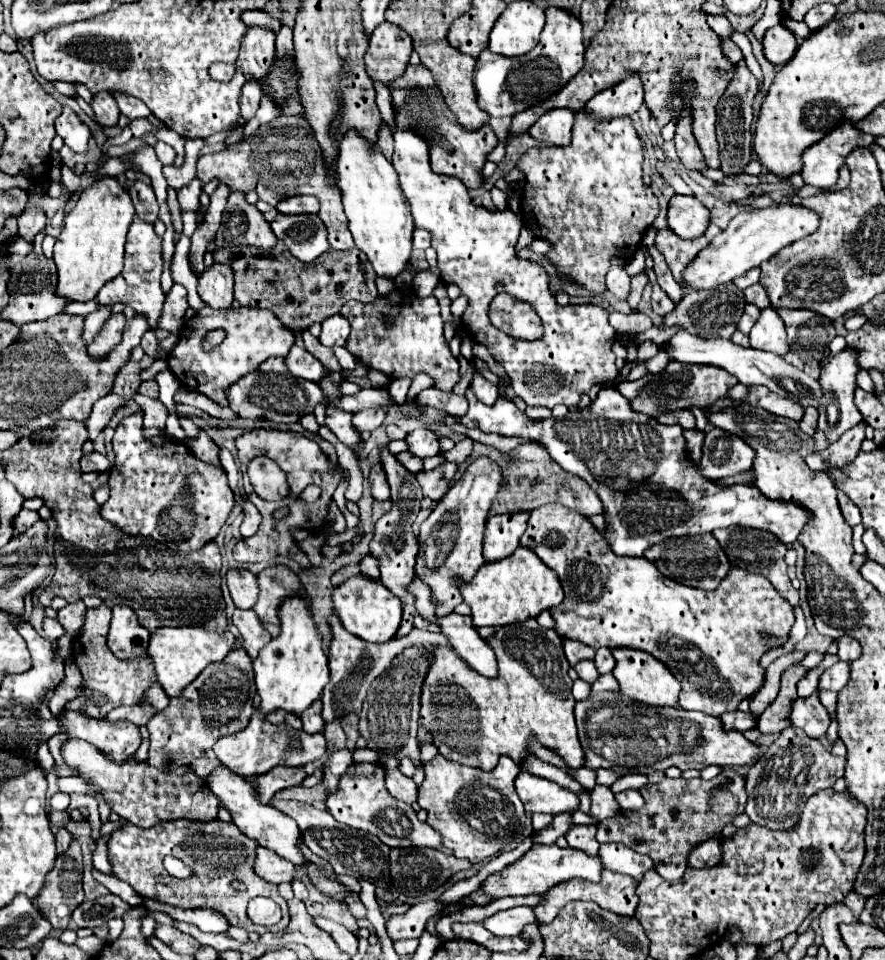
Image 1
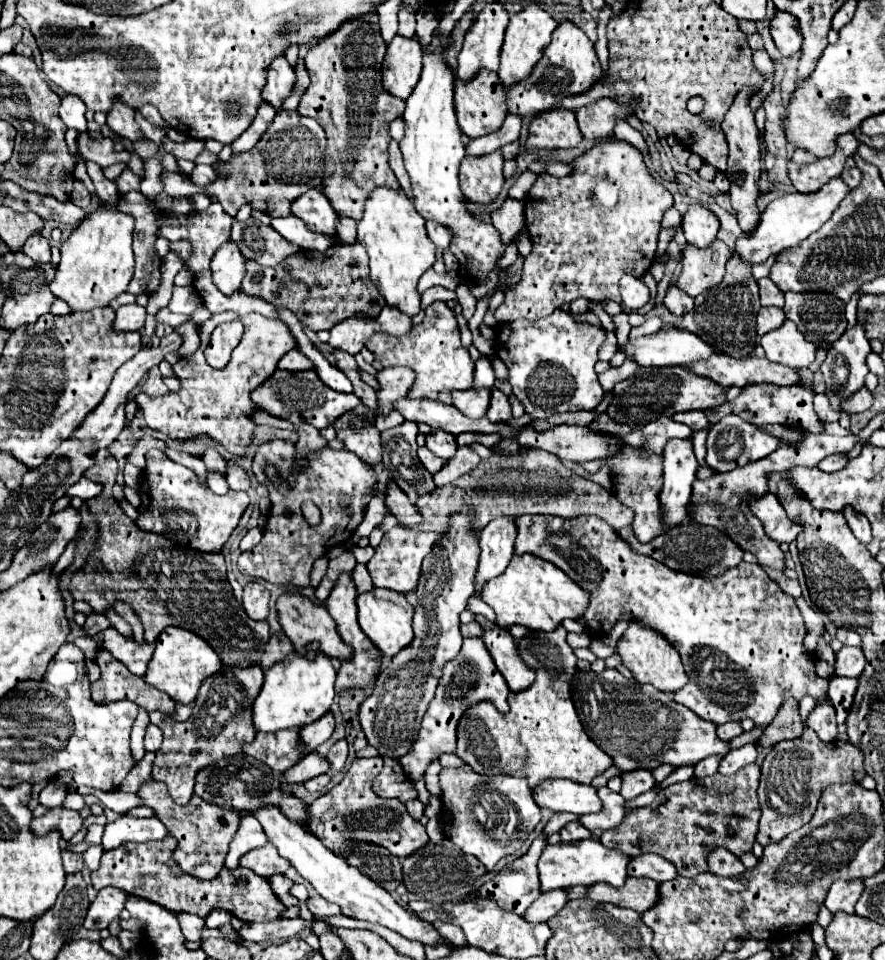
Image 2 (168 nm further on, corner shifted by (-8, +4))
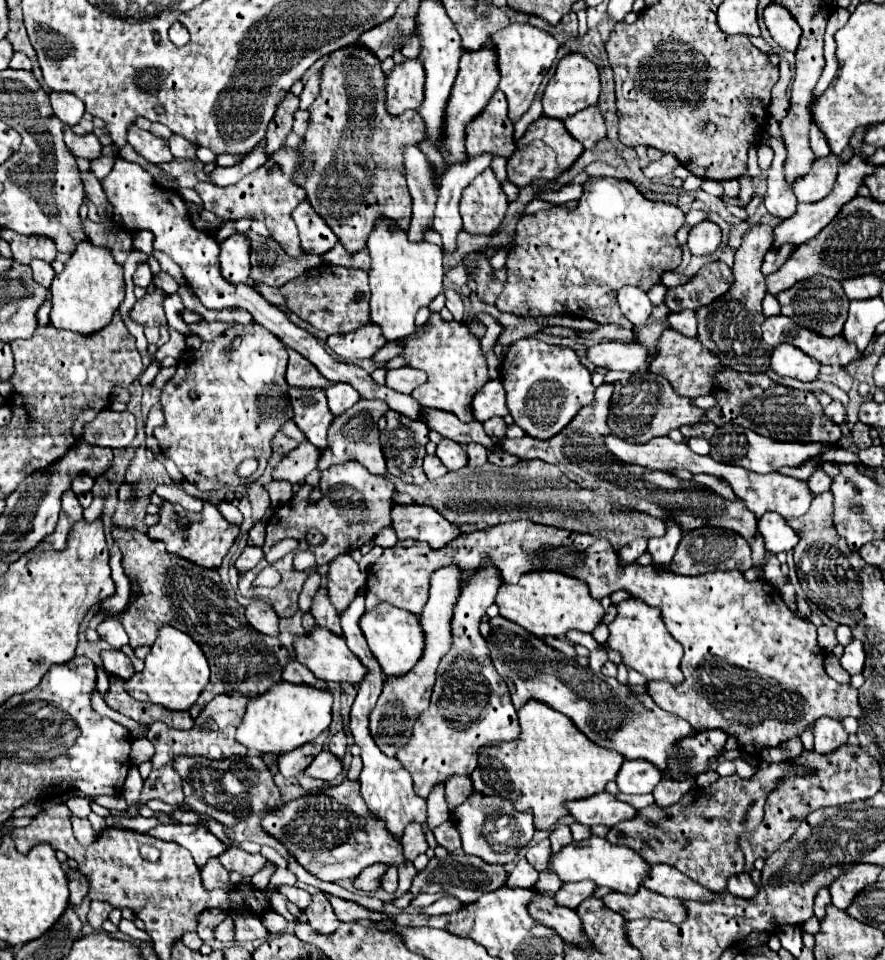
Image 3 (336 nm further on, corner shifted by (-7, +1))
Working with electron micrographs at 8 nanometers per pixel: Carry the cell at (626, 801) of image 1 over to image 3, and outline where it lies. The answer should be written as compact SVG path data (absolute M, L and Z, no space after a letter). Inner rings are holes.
M626 760L616 776L618 790L624 794L648 794L662 780L662 772L646 760Z

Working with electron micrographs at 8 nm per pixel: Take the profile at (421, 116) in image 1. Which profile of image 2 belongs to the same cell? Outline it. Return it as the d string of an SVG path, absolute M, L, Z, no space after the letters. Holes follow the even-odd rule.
M495 151L485 157L465 157L459 169L459 187L467 201L491 203L503 189L503 155Z

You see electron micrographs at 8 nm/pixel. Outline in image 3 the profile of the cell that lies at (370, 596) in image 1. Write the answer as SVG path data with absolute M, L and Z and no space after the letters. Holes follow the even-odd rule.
M382 602L374 610L364 612L364 616L360 618L360 628L386 676L400 676L408 672L416 664L416 660L422 656L424 632L420 628L418 616L412 612L406 612L388 602Z

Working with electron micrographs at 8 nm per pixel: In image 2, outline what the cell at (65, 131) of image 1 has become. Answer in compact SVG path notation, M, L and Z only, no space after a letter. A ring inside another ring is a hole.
M65 95L65 97L61 99L59 117L63 119L63 123L65 123L67 127L73 127L73 129L77 129L77 131L85 131L85 129L87 129L85 103L83 103L79 97Z

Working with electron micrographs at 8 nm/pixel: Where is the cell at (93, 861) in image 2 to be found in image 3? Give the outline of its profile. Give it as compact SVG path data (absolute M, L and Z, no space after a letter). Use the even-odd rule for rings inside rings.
M72 816L72 826L74 826L74 836L82 846L90 846L98 838L98 834L92 830L88 818Z

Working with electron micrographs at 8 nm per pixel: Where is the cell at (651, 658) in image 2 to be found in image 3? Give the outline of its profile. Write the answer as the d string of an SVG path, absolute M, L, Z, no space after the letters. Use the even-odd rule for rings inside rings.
M636 598L620 602L616 608L618 608L618 616L614 622L608 624L608 628L610 628L608 648L616 650L622 656L622 662L628 668L646 676L648 682L666 680L670 684L680 684L684 680L684 676L680 672L682 646L664 628L660 610L646 606L644 602L640 602Z

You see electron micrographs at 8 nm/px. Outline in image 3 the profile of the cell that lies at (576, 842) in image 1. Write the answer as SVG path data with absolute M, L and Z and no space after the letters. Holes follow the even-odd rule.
M556 824L556 828L550 832L550 842L552 842L552 852L558 852L564 844L572 844L570 826Z

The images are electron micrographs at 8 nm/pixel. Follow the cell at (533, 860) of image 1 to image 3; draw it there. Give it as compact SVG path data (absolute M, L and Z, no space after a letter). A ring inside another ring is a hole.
M592 836L582 842L572 842L564 846L560 852L550 854L548 858L548 870L558 874L562 882L592 880L598 886L606 886L622 894L634 894L640 888L640 880L648 874L648 868L650 864L644 862L644 858L636 854L632 848L608 844L608 840L598 838L598 836Z

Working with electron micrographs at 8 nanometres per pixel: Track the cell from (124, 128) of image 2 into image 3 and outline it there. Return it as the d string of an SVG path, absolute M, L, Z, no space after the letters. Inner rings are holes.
M136 124L128 126L128 144L148 162L152 164L162 164L170 162L172 154L168 150L168 142L162 138L156 138L148 130L140 130Z

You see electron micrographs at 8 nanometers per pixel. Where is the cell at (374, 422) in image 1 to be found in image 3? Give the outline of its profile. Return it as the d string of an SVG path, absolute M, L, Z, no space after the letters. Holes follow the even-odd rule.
M408 366L398 368L398 370L390 370L386 374L386 386L390 386L392 390L396 390L400 394L410 394L414 388L424 384L424 380L426 380L424 372L412 370Z

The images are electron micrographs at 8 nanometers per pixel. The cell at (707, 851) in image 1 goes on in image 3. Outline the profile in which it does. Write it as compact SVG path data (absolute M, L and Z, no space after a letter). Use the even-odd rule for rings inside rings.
M742 872L738 876L728 878L726 890L732 892L734 896L740 896L740 898L752 898L758 892L758 886L750 880L750 876L746 872Z

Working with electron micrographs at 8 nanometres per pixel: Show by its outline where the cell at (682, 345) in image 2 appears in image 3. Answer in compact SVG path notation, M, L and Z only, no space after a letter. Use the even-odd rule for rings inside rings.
M598 342L588 348L588 356L594 366L602 366L606 370L624 370L638 372L640 368L648 368L656 354L650 354L646 346L638 342Z

